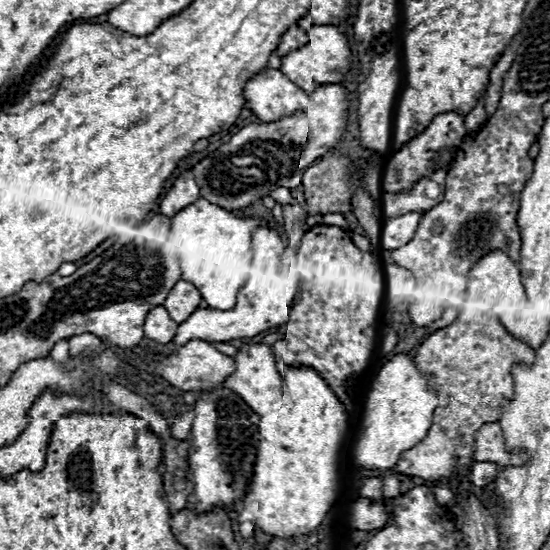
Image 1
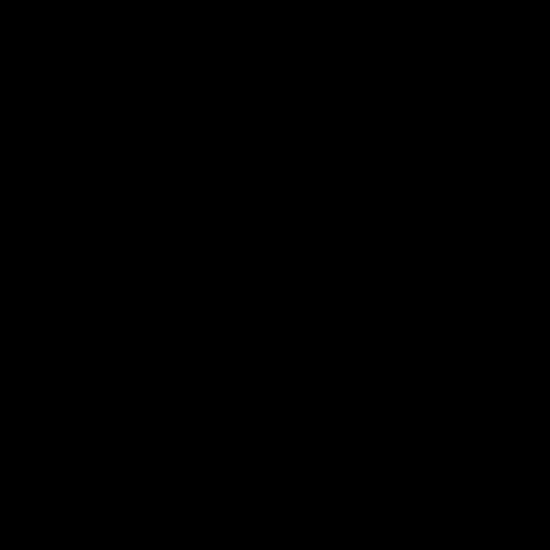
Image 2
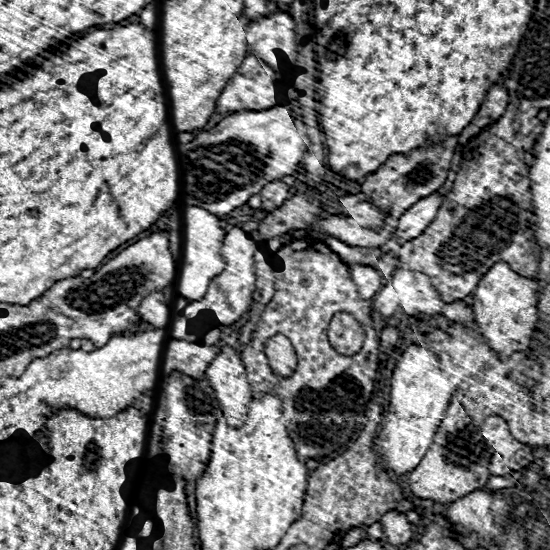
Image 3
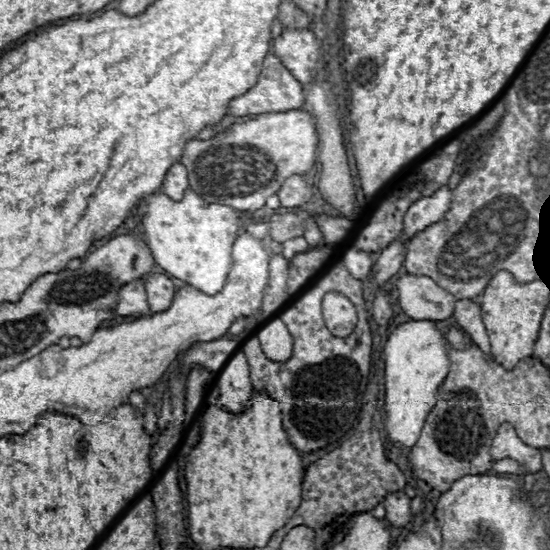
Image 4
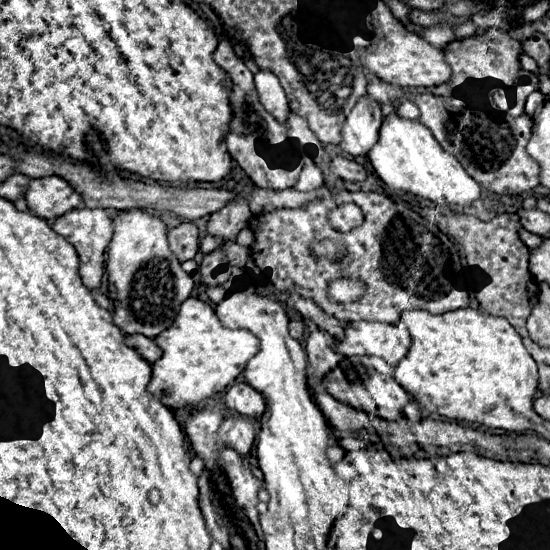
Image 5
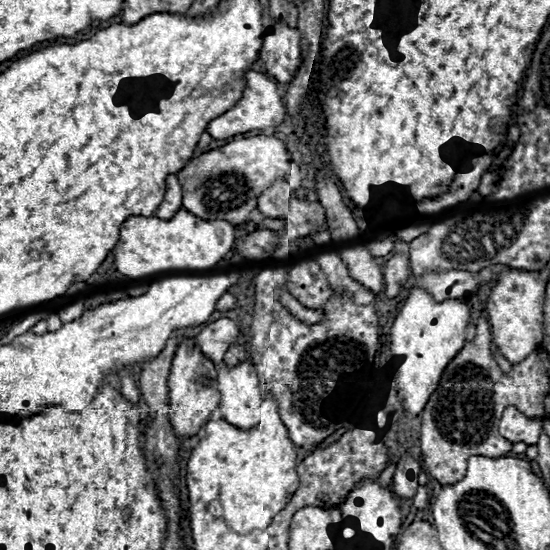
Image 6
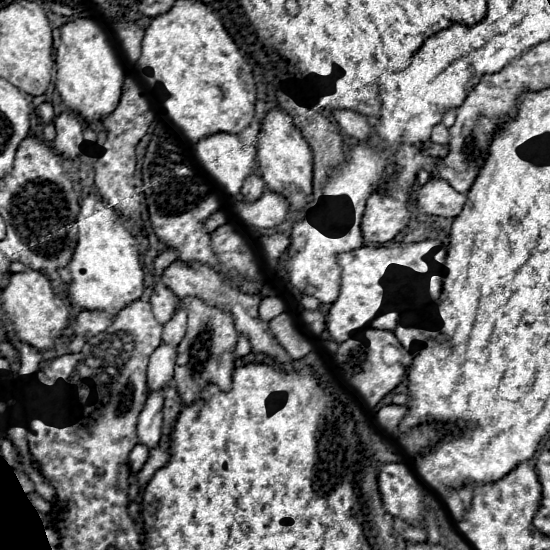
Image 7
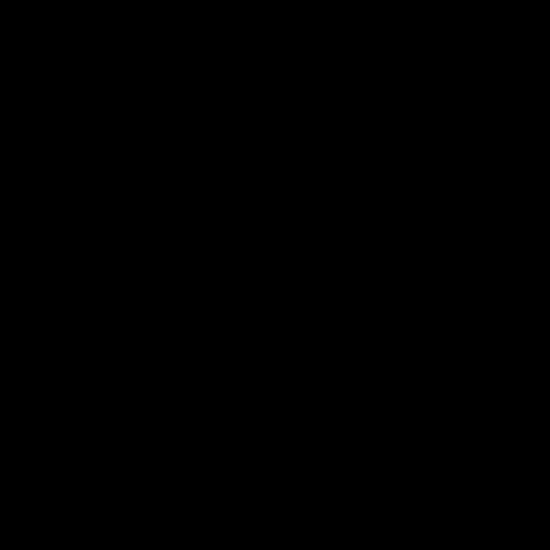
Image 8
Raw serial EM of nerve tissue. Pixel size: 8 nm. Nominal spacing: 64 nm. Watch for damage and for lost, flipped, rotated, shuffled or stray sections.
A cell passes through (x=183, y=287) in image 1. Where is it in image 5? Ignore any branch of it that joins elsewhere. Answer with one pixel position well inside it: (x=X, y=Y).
(x=240, y=398)

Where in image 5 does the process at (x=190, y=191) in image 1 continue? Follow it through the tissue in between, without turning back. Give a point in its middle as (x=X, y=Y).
(x=148, y=347)

